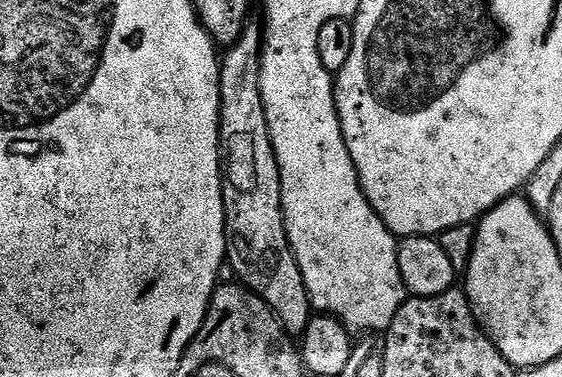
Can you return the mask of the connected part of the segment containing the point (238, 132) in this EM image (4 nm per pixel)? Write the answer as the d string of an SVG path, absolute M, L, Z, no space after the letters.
M246 24L237 42L228 46L221 57L221 186L225 204L225 256L228 268L233 268L233 273L237 276L234 278L269 304L271 311L277 315L289 334L301 335L315 316L315 310L285 230L285 216L281 210L279 163L271 143L261 94L263 29L260 24L253 24Z

